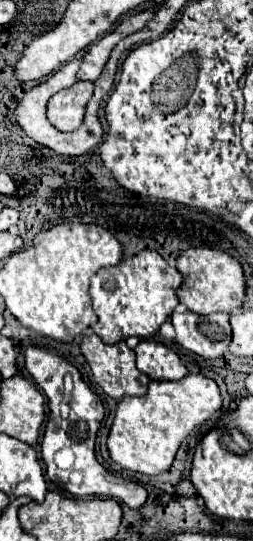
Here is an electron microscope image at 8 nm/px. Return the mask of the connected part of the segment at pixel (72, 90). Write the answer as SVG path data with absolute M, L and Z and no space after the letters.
M80 81L52 95L46 111L48 121L60 131L74 131L76 127L80 127L84 119L84 107L92 97L92 91L94 91L94 83Z

